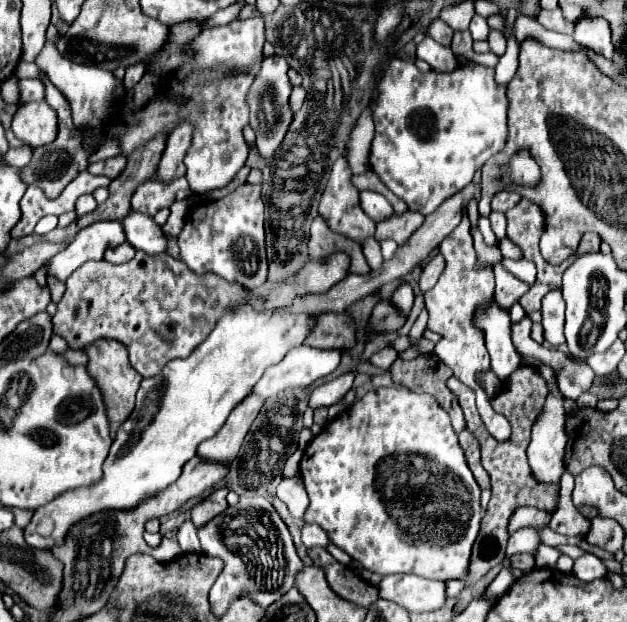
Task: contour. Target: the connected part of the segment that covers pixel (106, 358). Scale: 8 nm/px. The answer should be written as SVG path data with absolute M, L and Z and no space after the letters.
M107 338L95 340L93 344L85 346L83 352L87 354L87 374L93 378L103 396L109 420L121 424L131 414L131 408L135 408L135 392L143 378L135 372L135 368L131 368L127 348L123 348L123 344L119 344L117 340L107 340Z

